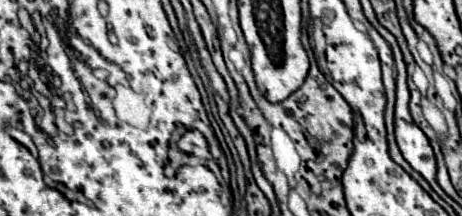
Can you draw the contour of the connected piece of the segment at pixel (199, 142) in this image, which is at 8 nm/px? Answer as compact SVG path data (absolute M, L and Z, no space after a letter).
M197 130L187 131L177 144L184 153L190 156L202 155L202 159L212 159L212 153L206 139Z

